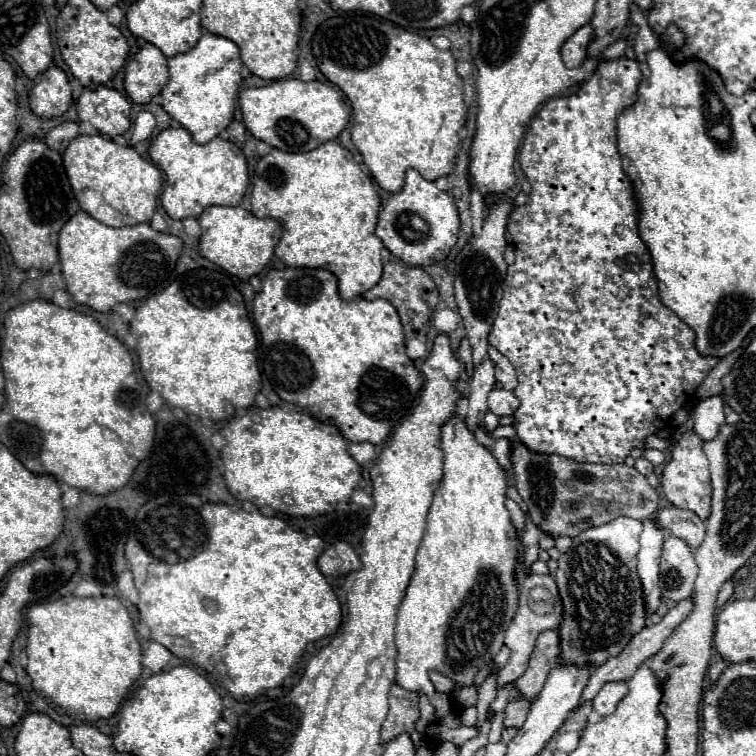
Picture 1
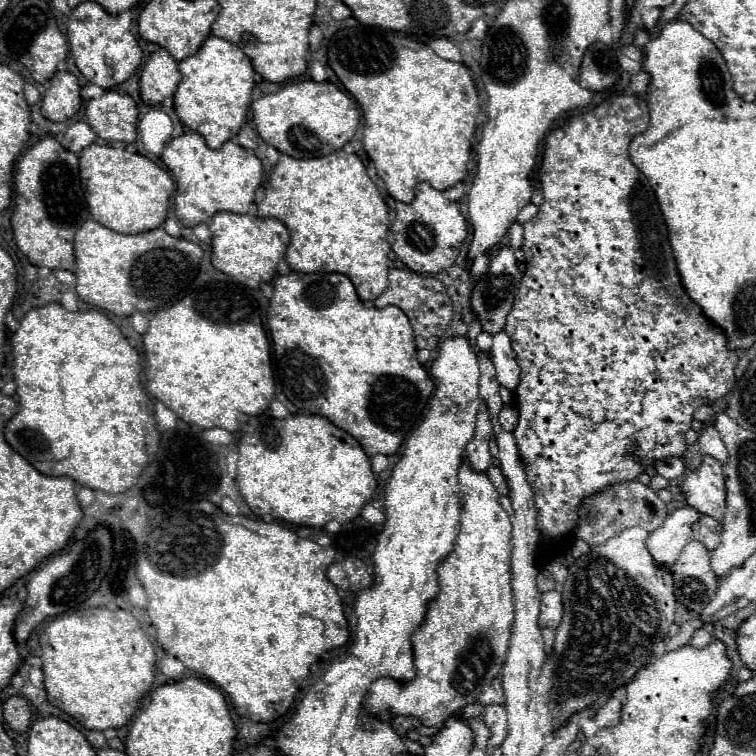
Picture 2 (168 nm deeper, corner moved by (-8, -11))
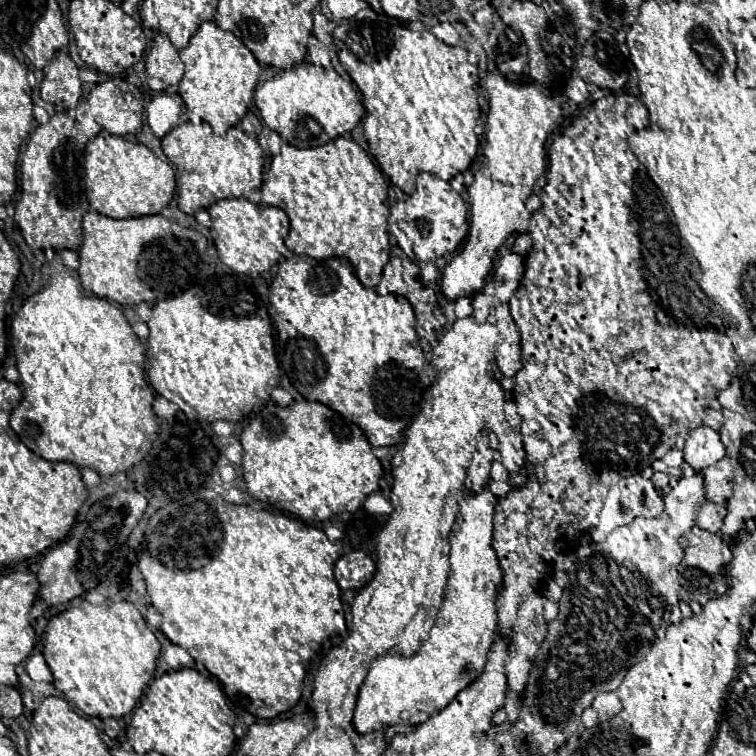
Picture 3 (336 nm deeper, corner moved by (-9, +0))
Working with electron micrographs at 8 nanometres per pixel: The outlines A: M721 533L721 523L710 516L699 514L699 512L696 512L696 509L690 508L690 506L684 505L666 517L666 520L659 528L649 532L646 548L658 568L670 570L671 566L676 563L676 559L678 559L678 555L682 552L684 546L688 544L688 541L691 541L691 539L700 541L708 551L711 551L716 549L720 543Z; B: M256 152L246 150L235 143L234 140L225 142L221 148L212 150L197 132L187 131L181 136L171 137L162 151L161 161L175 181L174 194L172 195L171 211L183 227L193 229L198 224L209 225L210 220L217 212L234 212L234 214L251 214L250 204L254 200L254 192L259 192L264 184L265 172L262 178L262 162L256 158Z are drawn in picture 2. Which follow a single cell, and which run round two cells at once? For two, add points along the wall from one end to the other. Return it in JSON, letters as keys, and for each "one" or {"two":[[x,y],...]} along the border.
{"A":{"two":[[701,515],[690,525],[691,538]]},"B":"one"}

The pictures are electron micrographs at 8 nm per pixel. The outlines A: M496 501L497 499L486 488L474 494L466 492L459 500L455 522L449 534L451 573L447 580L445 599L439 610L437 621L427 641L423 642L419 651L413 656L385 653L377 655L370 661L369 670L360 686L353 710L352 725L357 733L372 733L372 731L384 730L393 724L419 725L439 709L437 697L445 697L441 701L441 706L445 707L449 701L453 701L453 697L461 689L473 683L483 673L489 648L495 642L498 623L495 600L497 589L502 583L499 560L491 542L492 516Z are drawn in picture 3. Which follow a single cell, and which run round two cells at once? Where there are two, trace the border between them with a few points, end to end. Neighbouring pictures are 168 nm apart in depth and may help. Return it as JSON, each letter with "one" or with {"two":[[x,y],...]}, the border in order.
{"A":"one"}

